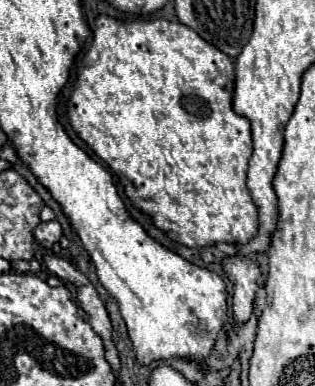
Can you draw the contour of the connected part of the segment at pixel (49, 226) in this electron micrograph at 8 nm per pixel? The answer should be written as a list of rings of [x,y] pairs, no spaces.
[[[49,221],[49,223],[39,223],[33,229],[33,239],[35,243],[39,243],[43,249],[51,249],[63,235],[63,229],[59,225],[59,221]]]

